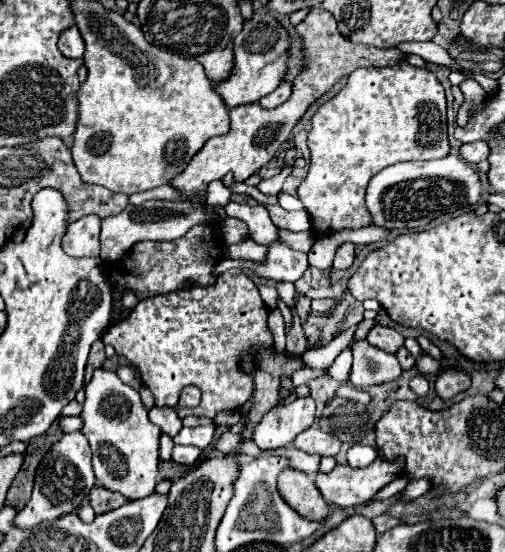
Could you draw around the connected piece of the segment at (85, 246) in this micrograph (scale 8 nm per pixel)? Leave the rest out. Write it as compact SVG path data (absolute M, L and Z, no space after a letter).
M86 215L78 221L74 221L68 227L68 233L64 235L62 247L70 257L100 257L100 217L98 215Z

